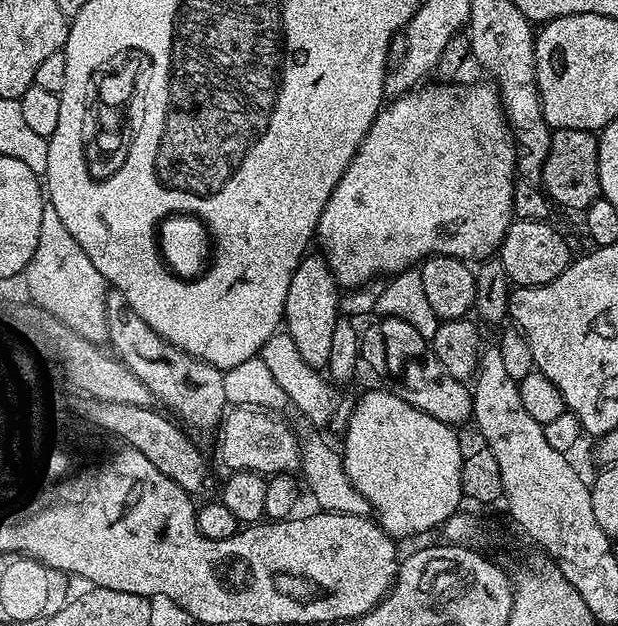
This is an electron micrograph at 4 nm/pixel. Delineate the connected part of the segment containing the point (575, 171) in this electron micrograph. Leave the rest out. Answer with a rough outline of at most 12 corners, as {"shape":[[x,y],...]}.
{"shape":[[553,131],[540,185],[586,211],[602,192],[598,134]]}

